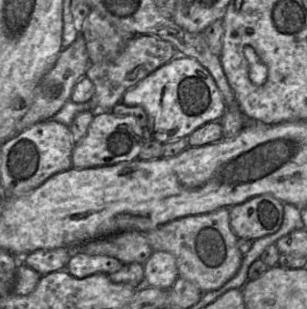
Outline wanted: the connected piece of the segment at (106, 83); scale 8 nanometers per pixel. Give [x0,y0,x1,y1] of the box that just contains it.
[86,35,177,111]

